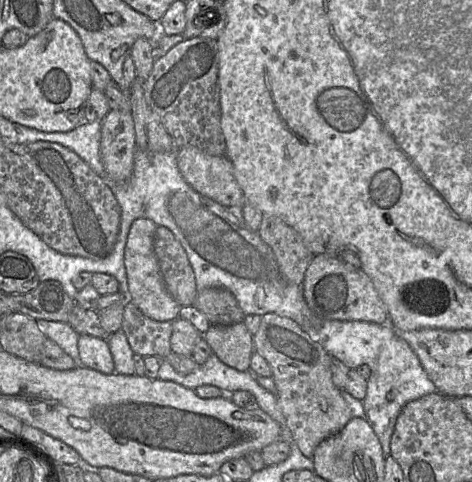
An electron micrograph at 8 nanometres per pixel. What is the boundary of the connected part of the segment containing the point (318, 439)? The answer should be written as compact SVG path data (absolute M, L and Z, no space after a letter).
M273 313L261 316L253 345L272 370L277 403L293 441L302 454L313 458L318 444L341 431L353 417L342 391L332 381L331 356L296 322Z

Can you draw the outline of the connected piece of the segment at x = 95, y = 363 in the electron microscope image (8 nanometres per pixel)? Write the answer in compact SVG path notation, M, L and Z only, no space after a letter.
M80 335L78 351L81 366L99 371L106 375L111 375L115 372L108 340L89 335Z

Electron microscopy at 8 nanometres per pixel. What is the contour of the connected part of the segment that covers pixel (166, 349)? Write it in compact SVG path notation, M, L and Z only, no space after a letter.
M126 300L121 329L134 354L163 359L172 352L172 321L150 319L130 300Z

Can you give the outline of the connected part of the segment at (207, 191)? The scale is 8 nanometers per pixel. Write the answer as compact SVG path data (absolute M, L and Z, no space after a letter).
M183 146L178 147L176 158L183 179L196 192L223 206L243 206L244 194L227 157Z

